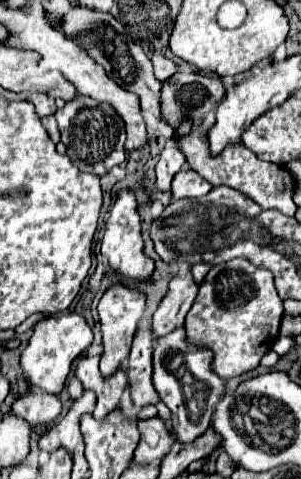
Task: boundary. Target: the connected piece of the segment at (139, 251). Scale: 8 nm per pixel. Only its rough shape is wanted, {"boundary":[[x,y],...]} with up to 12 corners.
{"boundary":[[118,191],[106,221],[102,253],[128,279],[144,281],[144,255],[138,203]]}

